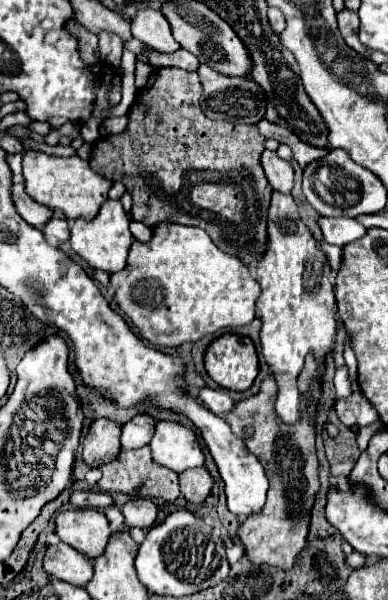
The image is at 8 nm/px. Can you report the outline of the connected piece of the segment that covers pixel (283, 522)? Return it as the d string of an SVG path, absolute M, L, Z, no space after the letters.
M267 376L261 382L261 388L255 396L249 396L245 400L235 402L233 410L229 410L227 414L221 414L221 418L231 426L233 434L239 436L245 446L249 448L251 454L257 456L257 460L263 464L265 468L265 476L269 480L269 492L267 492L267 502L261 510L261 514L247 518L241 526L239 526L239 540L245 546L245 554L247 558L255 564L269 564L275 566L283 572L293 570L295 566L299 566L301 556L307 552L309 544L307 544L307 534L309 534L309 520L311 520L311 508L315 502L315 494L319 490L319 476L317 476L317 456L315 456L315 430L311 430L309 426L309 418L297 422L297 426L289 426L285 422L281 422L277 418L277 414L273 414L273 394L277 392L277 386L273 382L273 376Z

